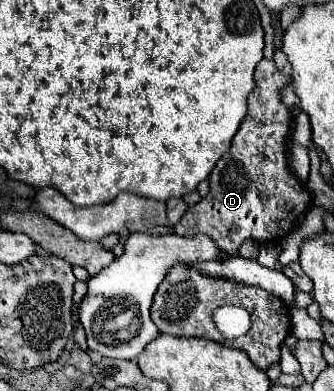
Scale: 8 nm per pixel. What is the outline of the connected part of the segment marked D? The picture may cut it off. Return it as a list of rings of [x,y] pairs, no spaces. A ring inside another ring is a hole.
[[[263,59],[255,69],[257,87],[249,95],[249,111],[231,141],[231,149],[221,157],[209,177],[209,195],[189,207],[175,227],[177,235],[209,235],[221,251],[237,255],[245,239],[273,241],[285,237],[309,203],[307,189],[289,173],[287,139],[291,111],[281,103],[281,91],[291,85],[291,77],[281,75],[273,61]]]

